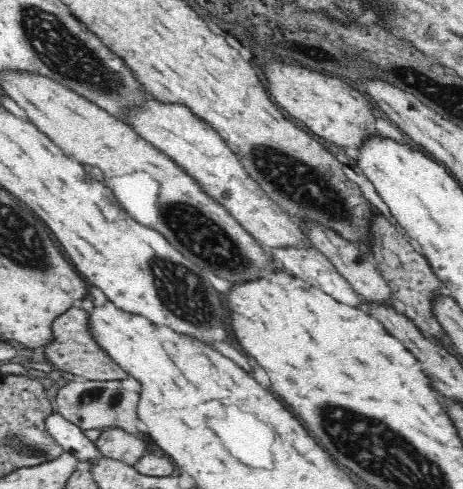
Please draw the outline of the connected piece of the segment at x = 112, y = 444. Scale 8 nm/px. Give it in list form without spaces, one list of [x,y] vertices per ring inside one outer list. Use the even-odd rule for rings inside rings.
[[[120,428],[104,429],[94,444],[103,456],[123,461],[130,466],[133,466],[147,451],[142,439]]]

